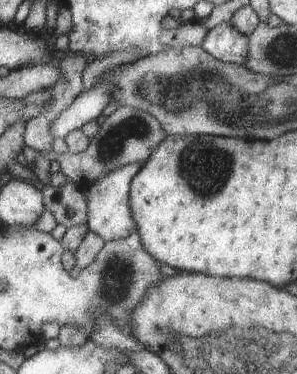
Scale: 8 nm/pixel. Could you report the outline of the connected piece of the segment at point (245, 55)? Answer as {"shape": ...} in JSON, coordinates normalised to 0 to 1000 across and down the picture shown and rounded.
{"shape":[[[758,59],[697,83],[677,128],[744,166],[825,176],[838,158],[838,96],[811,91],[785,61]]]}

